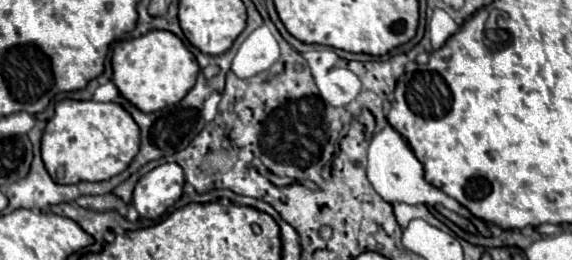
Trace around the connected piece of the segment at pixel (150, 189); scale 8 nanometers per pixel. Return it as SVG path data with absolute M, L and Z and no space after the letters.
M165 162L147 172L135 186L133 204L143 218L157 220L173 206L183 192L183 170L175 162Z

